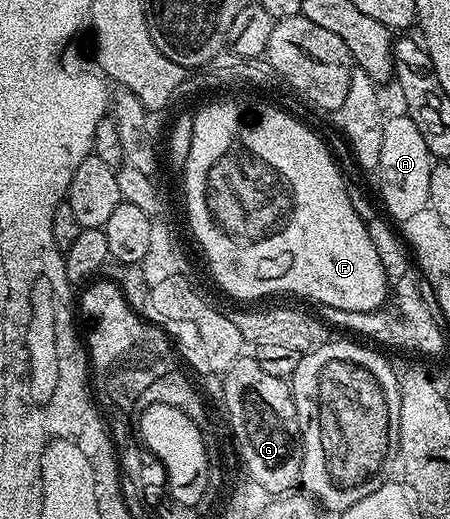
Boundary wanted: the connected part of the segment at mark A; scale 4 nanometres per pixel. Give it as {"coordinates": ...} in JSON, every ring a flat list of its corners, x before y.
{"coordinates":[[405,113,391,114,384,125,384,141,380,144,380,161,376,172,378,191,382,194,381,206,391,220,414,221,421,216,418,214,422,210,427,210,434,165,428,144,420,134,420,129,416,129,416,121,412,121]]}

